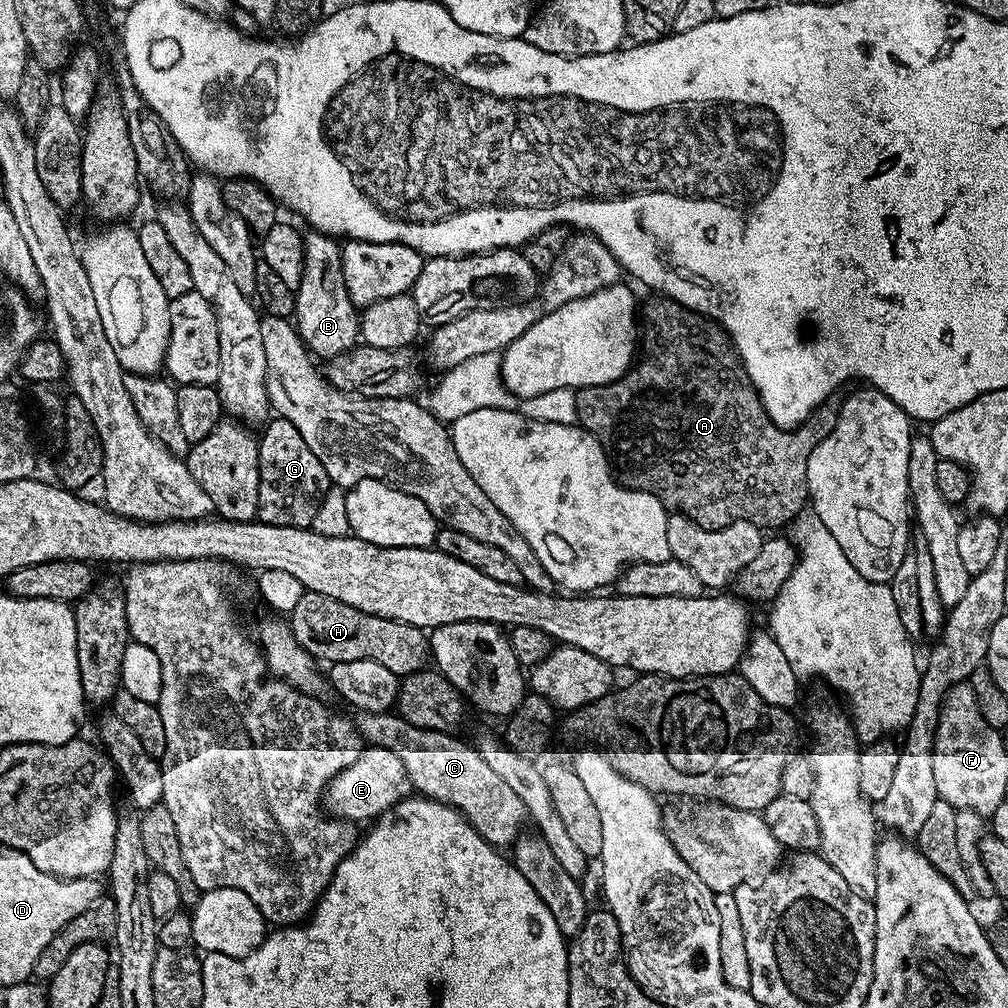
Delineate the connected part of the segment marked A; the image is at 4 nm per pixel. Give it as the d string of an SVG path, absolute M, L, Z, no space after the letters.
M652 294L649 297L645 304L643 301L638 312L638 324L642 331L638 336L638 355L628 373L609 384L581 388L576 392L576 419L579 427L592 433L597 442L604 447L604 452L608 455L609 465L619 483L623 484L625 488L633 488L635 492L654 494L654 498L663 502L669 513L690 518L703 528L725 528L739 520L750 522L761 530L767 530L767 528L780 530L778 528L782 527L783 524L784 527L791 525L792 521L805 511L806 505L809 503L806 466L810 454L814 450L814 446L818 446L818 442L822 438L826 438L826 434L830 434L830 430L834 430L840 417L840 408L844 404L844 396L840 394L829 396L824 403L816 407L815 412L804 423L798 425L794 430L780 428L766 414L760 401L760 394L750 382L744 369L744 363L740 361L736 347L732 345L727 332L716 321L674 302L668 296Z

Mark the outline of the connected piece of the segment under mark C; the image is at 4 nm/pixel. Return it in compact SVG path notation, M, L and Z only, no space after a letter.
M391 711L360 712L357 717L354 723L369 745L389 748L402 758L404 772L419 795L455 808L488 844L508 846L519 836L526 824L522 798L518 798L518 794L514 794L514 790L510 790L510 786L506 786L506 782L502 782L502 778L498 778L486 762L482 762L471 743L463 744L448 732L435 732L433 728L407 724L399 714Z

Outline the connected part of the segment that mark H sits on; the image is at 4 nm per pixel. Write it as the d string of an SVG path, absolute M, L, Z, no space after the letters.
M305 590L302 598L298 598L298 606L290 613L290 623L296 641L314 658L321 656L328 660L329 665L373 660L386 666L397 678L403 678L421 671L430 660L430 640L425 629L354 610L354 606L346 606L346 602L338 602L338 598L326 598L326 594Z

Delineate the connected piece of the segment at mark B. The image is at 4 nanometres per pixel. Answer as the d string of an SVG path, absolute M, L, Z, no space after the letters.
M308 230L303 233L304 269L296 293L294 323L305 348L313 357L327 358L348 351L360 335L358 309L353 304L346 282L342 278L341 245L324 232Z

